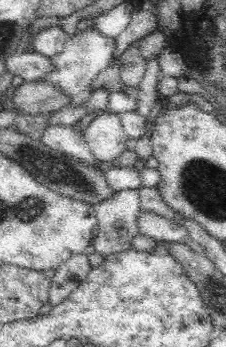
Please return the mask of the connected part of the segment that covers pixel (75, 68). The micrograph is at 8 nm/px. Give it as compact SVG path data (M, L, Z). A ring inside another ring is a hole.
M95 26L89 27L84 32L78 31L77 35L70 36L65 42L61 53L49 58L51 64L53 64L53 71L39 77L37 81L47 82L47 84L59 88L69 98L65 108L79 109L79 107L85 107L90 102L92 93L95 91L92 83L111 64L115 47L115 39L101 35Z

